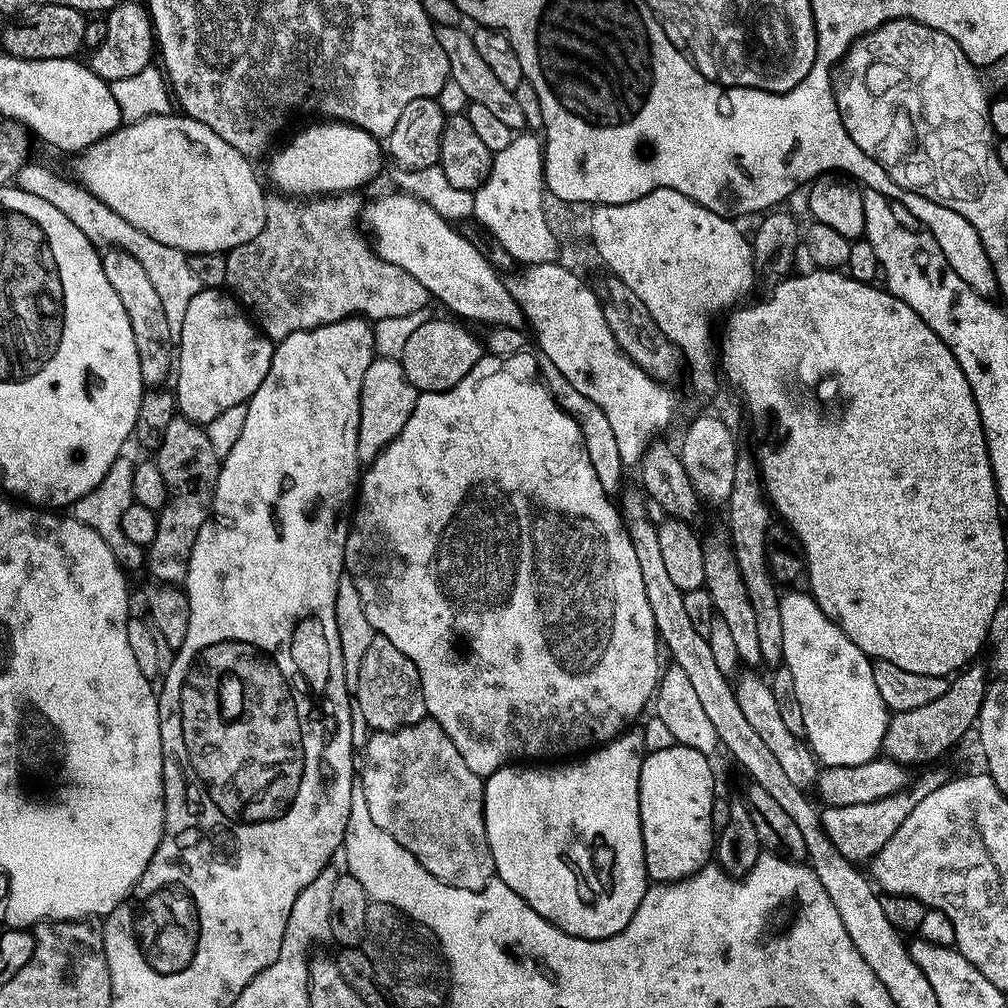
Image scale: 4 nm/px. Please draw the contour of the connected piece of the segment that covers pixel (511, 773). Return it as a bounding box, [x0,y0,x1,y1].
[484,731,650,940]

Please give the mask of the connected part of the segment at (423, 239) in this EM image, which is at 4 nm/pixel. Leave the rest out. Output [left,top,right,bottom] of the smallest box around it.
[366,195,528,331]

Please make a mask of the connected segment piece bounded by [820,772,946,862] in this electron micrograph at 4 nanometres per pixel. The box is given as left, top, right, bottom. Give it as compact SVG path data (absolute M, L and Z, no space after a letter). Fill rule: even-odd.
M928 772L913 788L905 786L894 794L878 798L878 802L858 802L854 806L838 806L837 808L825 807L820 812L820 821L830 842L838 846L838 850L846 859L853 862L871 861L872 857L880 853L882 846L886 846L886 842L894 838L894 830L898 830L898 826L902 826L902 822L910 818L910 810L914 810L914 806L918 806L918 802L922 802L926 794L938 790L938 786L942 786L945 779L945 773Z

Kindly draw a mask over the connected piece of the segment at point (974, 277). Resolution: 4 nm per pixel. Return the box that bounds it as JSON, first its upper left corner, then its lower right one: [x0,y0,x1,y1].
[878,180,998,298]

